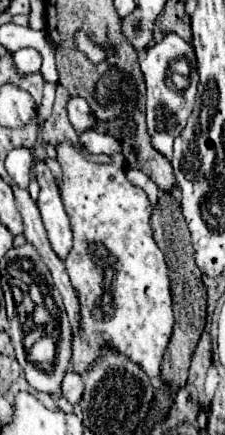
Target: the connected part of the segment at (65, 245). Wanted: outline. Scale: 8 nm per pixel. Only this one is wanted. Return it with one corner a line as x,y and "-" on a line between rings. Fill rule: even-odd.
35,160
33,164
35,178
39,184
39,198
37,198
37,208
41,212
51,248
59,258
65,258
71,246
71,226
69,226
69,216
63,208
59,188
53,180
51,170
43,160

